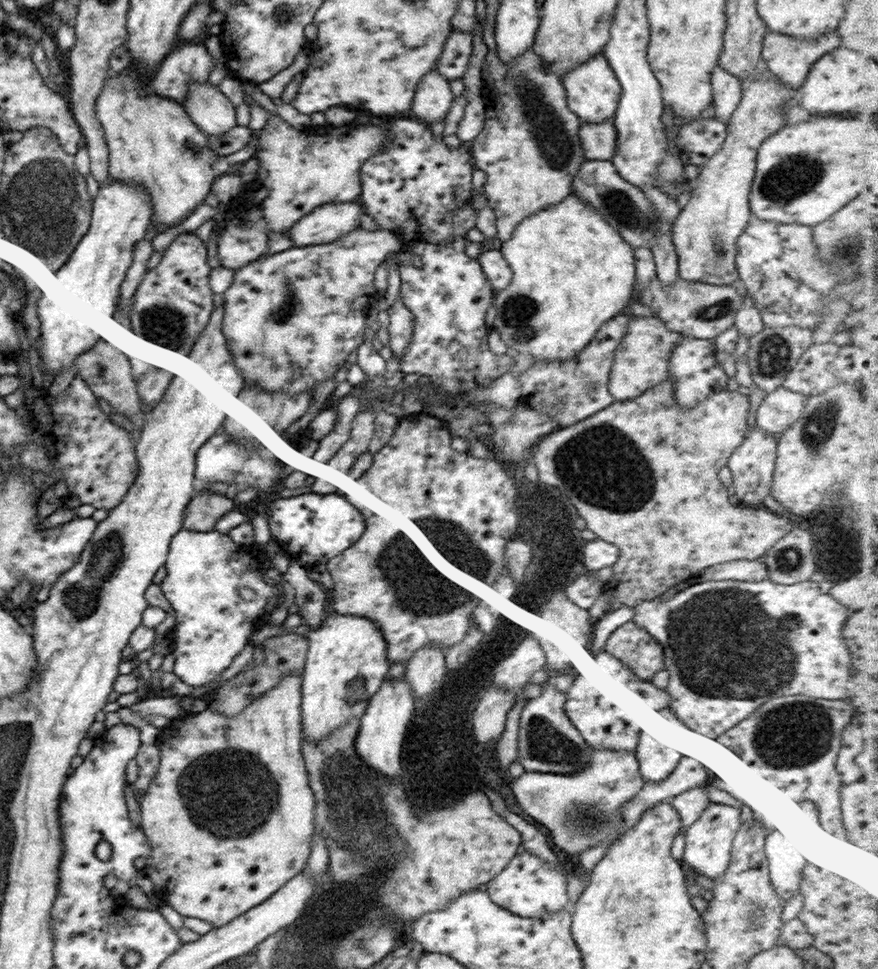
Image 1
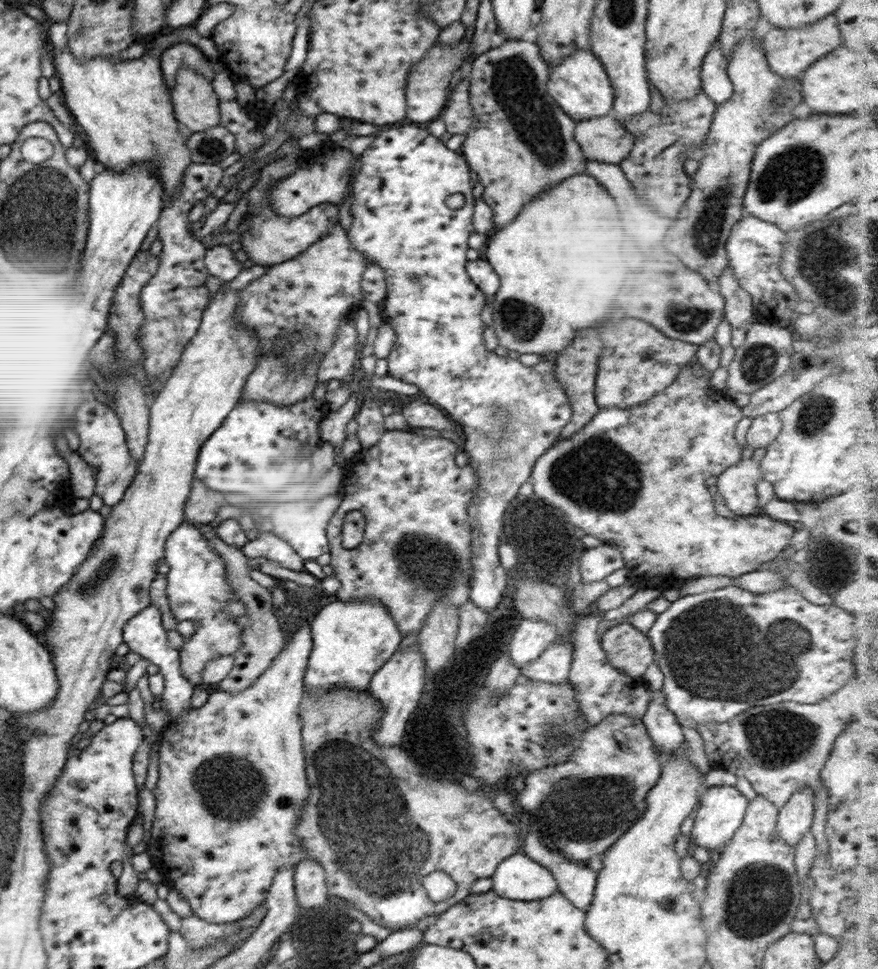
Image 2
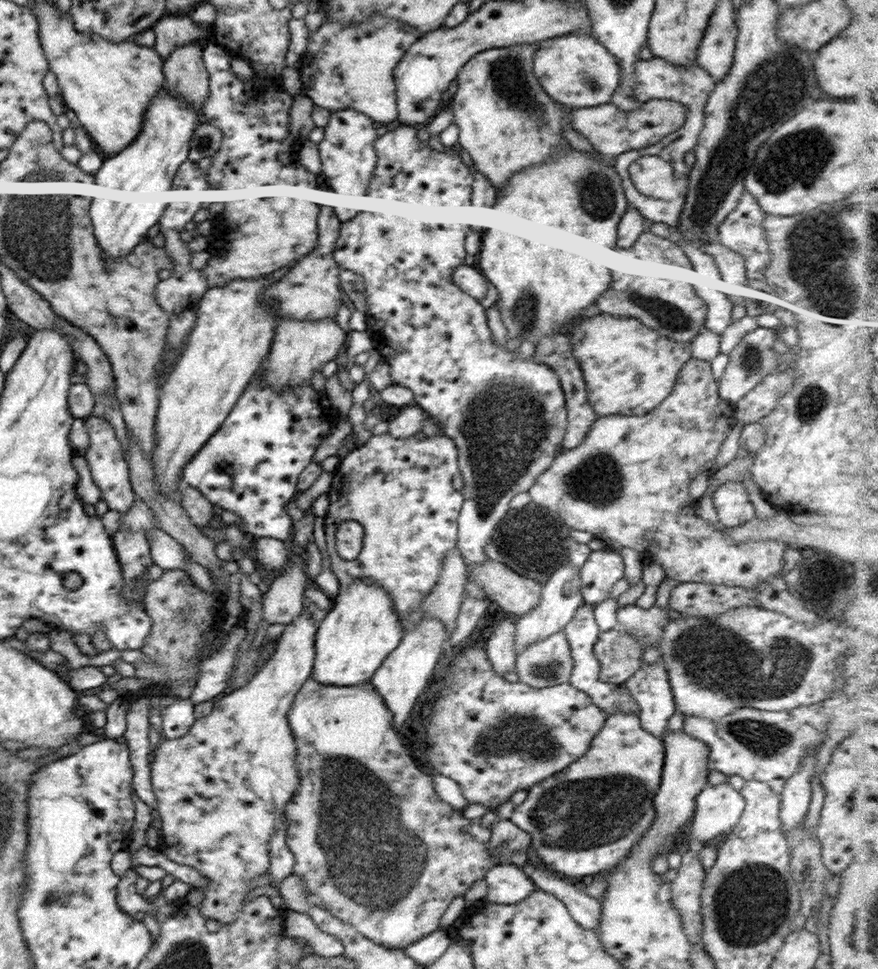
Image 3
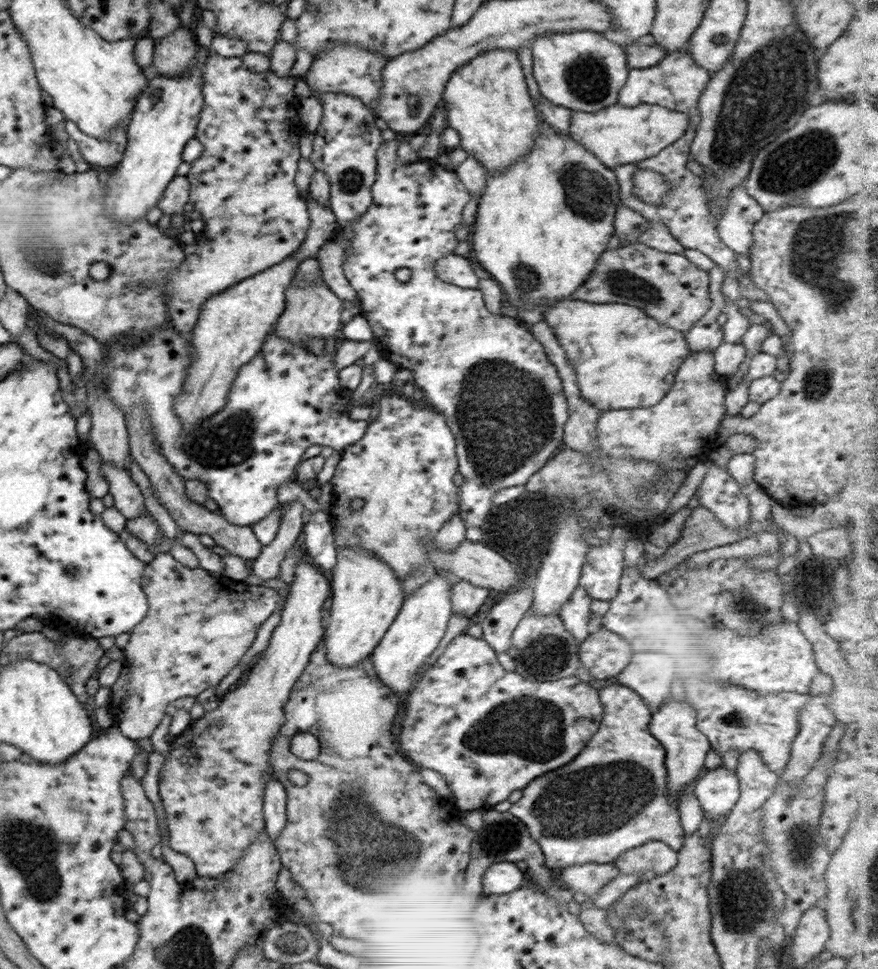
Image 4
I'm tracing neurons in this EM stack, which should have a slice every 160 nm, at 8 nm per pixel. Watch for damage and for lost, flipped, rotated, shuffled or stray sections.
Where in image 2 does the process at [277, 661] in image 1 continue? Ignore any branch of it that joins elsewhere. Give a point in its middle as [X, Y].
[263, 639]

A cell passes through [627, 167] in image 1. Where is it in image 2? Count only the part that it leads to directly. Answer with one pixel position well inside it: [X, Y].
[618, 33]

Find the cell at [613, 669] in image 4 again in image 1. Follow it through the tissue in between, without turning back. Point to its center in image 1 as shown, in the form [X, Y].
[644, 656]

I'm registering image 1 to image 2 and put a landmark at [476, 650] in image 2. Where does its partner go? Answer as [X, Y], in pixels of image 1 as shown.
[473, 654]

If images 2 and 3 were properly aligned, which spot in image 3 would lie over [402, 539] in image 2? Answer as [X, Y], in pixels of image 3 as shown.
[401, 548]

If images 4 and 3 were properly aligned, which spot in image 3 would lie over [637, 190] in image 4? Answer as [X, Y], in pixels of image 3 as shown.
[638, 182]

